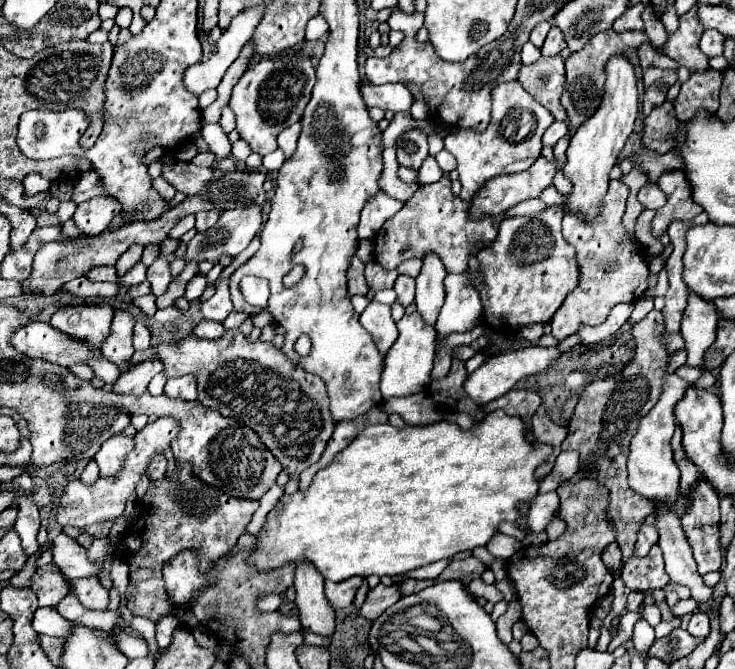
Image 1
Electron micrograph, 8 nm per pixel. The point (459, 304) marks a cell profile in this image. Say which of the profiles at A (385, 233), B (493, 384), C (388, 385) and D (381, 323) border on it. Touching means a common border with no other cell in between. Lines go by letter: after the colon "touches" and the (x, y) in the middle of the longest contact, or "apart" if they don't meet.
A: touches (455, 273)
B: apart
C: touches (436, 331)
D: apart

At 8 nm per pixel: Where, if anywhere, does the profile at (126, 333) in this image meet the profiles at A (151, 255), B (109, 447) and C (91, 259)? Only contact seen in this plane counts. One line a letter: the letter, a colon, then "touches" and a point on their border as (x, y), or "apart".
A: apart
B: apart
C: apart

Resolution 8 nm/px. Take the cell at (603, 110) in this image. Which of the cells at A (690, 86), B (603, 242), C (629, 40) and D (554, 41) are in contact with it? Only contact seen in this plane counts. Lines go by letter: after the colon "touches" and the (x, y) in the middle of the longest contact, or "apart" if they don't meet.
A: apart
B: touches (596, 213)
C: touches (602, 91)
D: apart

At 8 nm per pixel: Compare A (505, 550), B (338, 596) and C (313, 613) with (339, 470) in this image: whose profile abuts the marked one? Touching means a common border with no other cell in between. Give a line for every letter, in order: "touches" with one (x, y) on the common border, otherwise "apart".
A: touches (491, 538)
B: touches (344, 580)
C: touches (313, 567)

